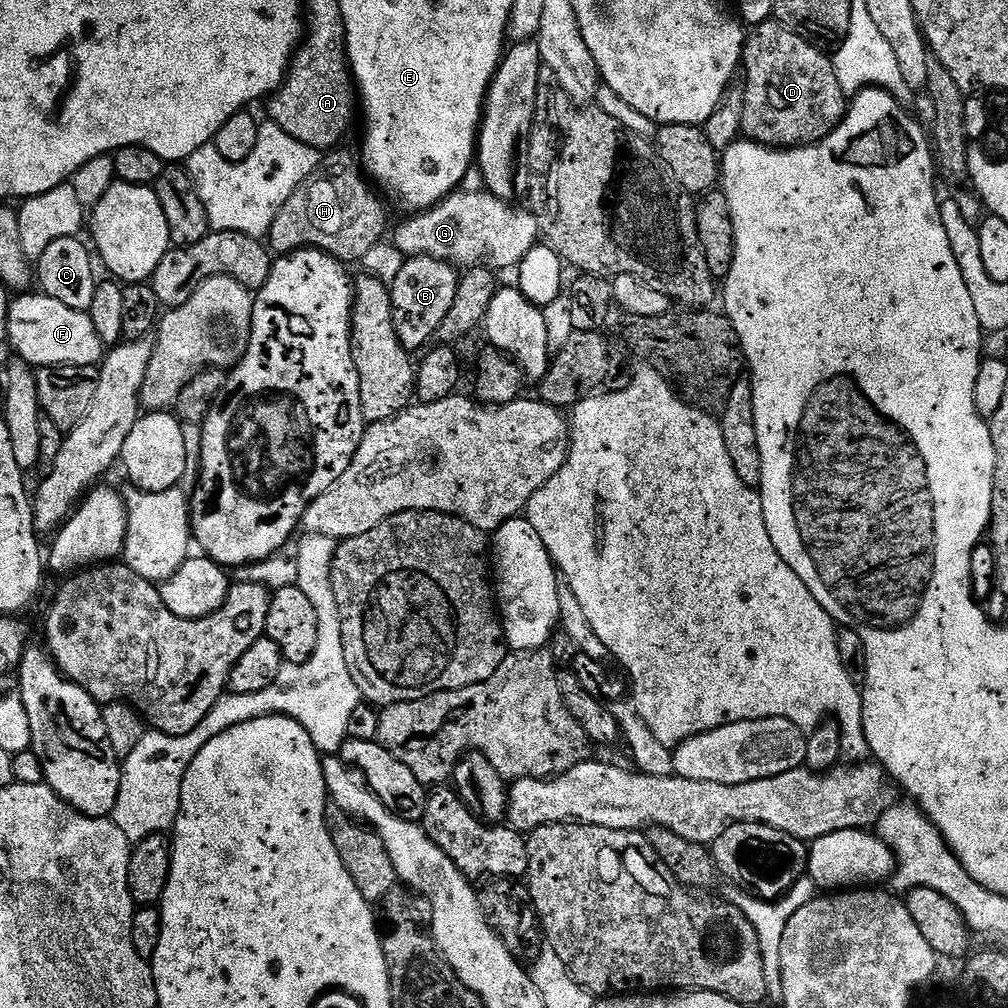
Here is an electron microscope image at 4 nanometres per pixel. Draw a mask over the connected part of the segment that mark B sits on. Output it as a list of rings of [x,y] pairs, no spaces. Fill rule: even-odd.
[[[413,256],[405,259],[402,270],[390,284],[394,330],[404,348],[423,349],[429,343],[427,340],[431,341],[435,337],[442,318],[446,318],[446,314],[450,314],[450,306],[454,306],[454,294],[459,285],[460,276],[457,269],[444,260],[430,256]]]

